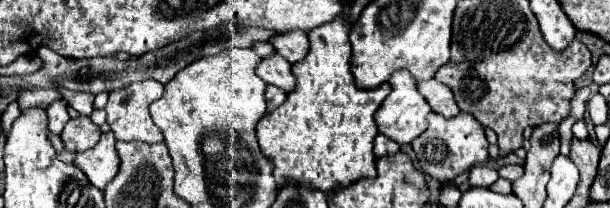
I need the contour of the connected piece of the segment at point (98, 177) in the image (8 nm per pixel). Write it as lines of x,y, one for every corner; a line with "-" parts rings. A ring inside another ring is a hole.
106,133
100,137
96,147
78,153
74,165
80,167
92,185
104,189
112,177
116,177
120,169
120,157
116,153
116,137
114,133

